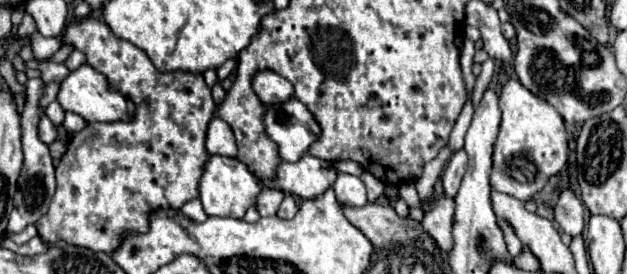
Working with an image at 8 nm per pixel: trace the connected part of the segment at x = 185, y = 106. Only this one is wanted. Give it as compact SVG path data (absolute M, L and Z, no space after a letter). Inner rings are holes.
M88 16L84 20L74 20L62 38L44 38L38 32L28 38L32 44L34 56L38 60L50 58L64 42L74 44L74 48L82 50L88 58L88 64L98 72L104 72L124 96L132 98L136 104L136 116L130 122L112 122L112 124L88 124L84 130L76 132L68 140L68 150L60 158L56 166L56 194L48 212L36 222L38 234L54 244L54 232L58 238L68 244L82 246L96 252L112 254L122 246L128 234L146 234L150 230L150 214L158 208L180 210L186 202L200 196L200 176L204 174L204 166L210 160L206 150L206 130L210 120L214 118L214 102L210 96L210 88L206 86L202 76L190 72L156 72L154 64L126 40L116 40L110 28Z

